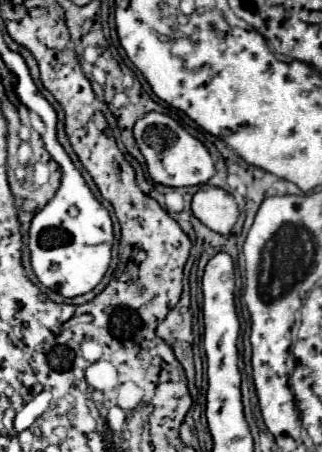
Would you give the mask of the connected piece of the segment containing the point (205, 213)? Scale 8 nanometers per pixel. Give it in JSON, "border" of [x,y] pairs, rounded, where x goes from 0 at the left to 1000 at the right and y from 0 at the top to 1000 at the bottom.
{"border":[[[683,414],[621,418],[596,440],[596,471],[646,507],[708,520],[739,485],[739,454],[727,436]]]}

